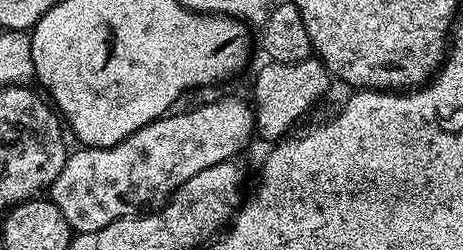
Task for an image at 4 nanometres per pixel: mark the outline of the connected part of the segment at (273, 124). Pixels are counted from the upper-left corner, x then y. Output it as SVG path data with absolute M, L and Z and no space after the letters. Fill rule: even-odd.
M315 58L288 64L267 62L264 65L255 76L255 131L258 139L278 142L284 139L300 123L298 120L330 90L333 80L327 74L319 76L321 64Z

